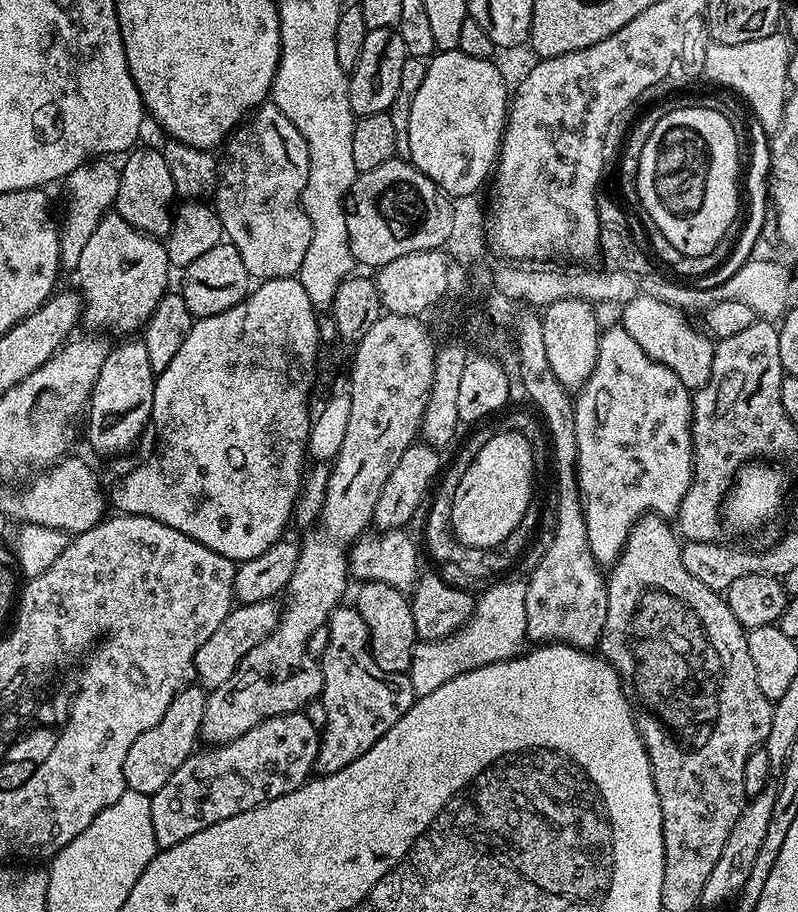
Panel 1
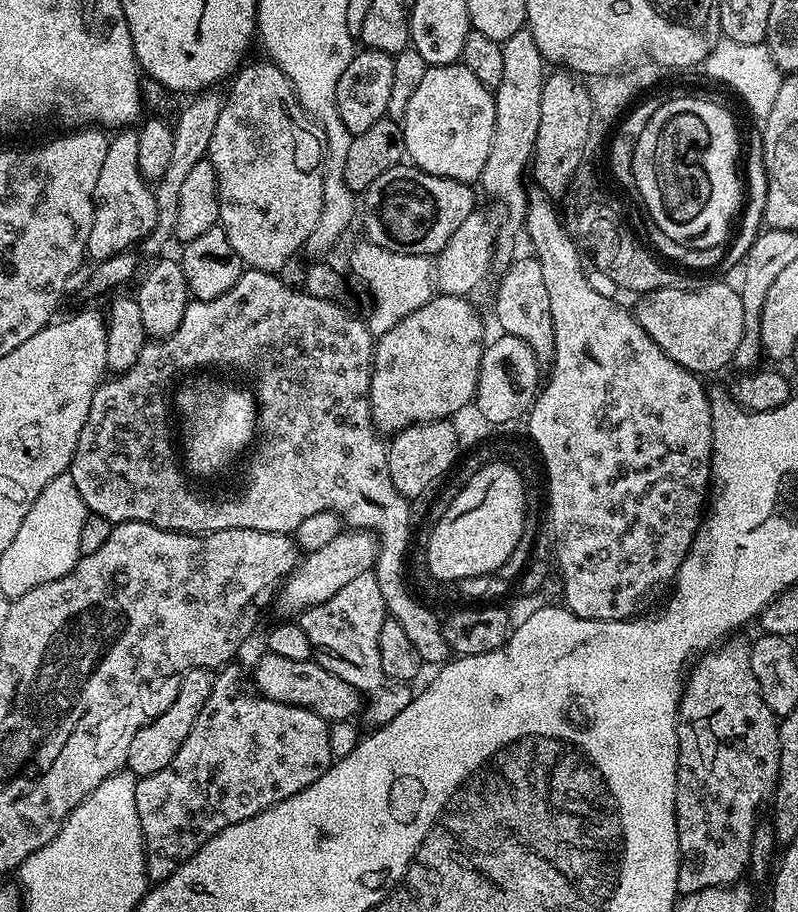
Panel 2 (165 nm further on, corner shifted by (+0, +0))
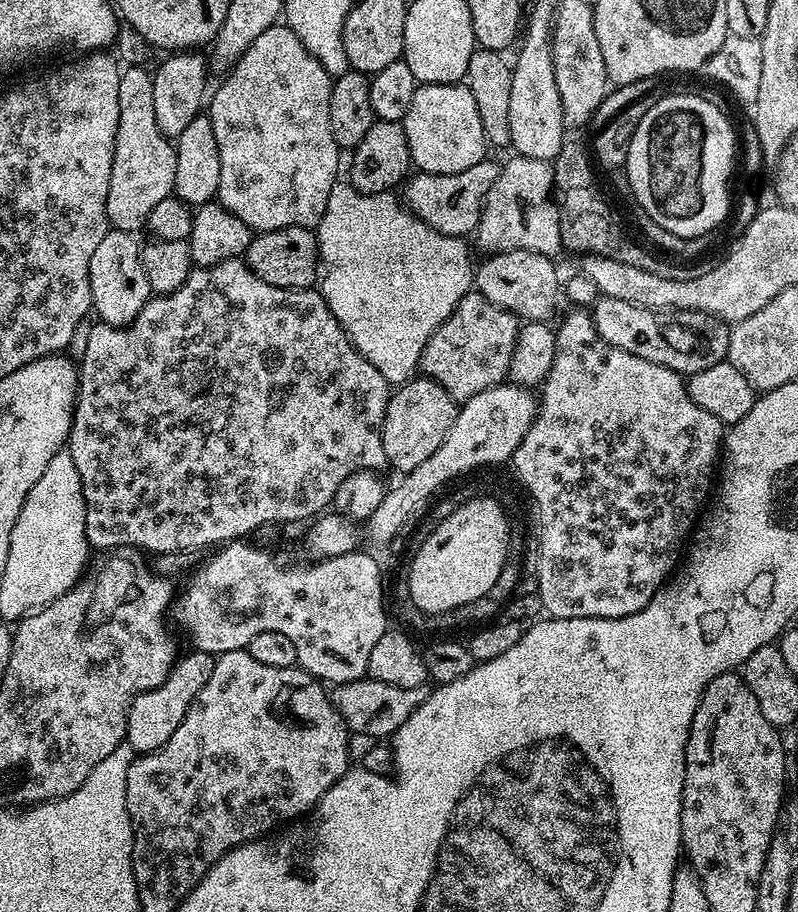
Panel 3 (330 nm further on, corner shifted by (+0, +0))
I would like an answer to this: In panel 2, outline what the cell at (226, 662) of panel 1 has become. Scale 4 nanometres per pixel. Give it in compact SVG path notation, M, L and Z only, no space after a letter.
M341 530L338 538L334 538L327 546L322 546L322 550L307 553L306 558L297 563L296 569L284 581L278 593L278 605L285 612L284 616L295 617L307 608L334 598L334 594L338 594L338 590L342 590L342 586L347 586L353 578L358 578L358 574L373 571L377 547L375 535L367 530Z

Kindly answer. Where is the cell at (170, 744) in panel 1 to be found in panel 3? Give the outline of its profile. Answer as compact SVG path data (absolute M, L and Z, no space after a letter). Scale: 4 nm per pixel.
M195 650L189 653L189 656L181 655L172 665L162 686L154 686L154 690L146 690L132 699L126 718L126 743L138 754L153 752L170 742L170 734L174 734L174 730L182 726L186 710L190 710L194 698L198 698L198 690L202 690L202 686L206 686L210 679L210 674L214 674L216 656L213 653Z

